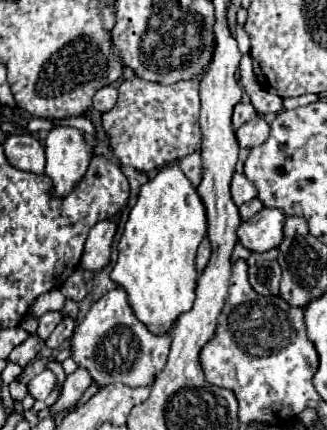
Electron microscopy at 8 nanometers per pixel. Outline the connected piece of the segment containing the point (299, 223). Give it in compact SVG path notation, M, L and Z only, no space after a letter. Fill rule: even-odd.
M288 217L284 225L284 235L306 235L308 233L308 223L302 217Z

